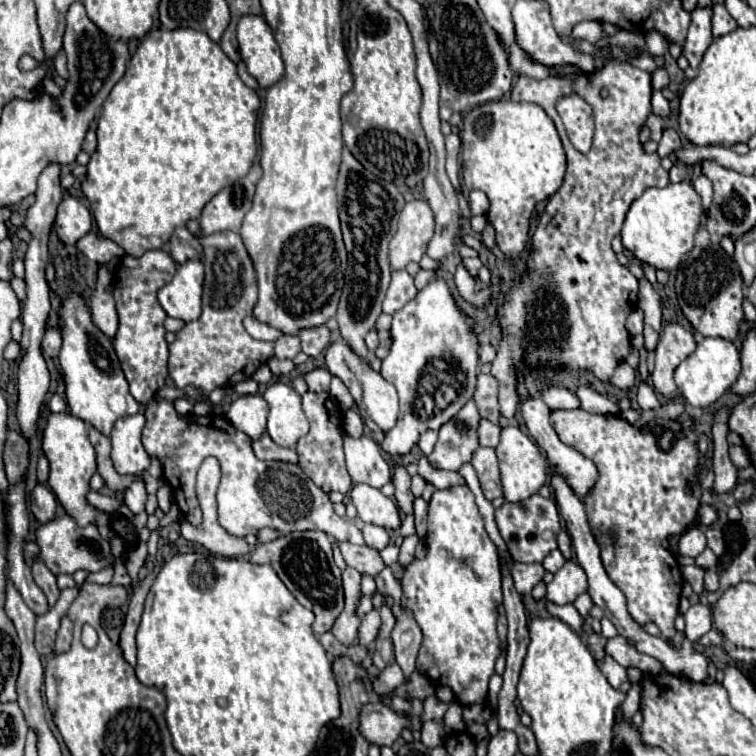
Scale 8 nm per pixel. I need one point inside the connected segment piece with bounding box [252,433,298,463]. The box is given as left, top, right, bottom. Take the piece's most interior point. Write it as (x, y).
(265, 449)

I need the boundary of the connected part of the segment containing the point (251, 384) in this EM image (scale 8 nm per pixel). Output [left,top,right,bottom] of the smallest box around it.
[232,378,258,394]

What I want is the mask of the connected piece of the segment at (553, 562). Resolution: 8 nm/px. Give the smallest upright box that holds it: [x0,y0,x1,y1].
[542,549,566,573]

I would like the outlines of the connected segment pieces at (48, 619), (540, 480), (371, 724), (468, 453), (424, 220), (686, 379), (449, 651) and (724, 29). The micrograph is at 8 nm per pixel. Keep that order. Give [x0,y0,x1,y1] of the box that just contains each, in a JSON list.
[[36,571,88,655],[496,427,546,503],[360,701,422,745],[428,399,480,471],[390,201,434,269],[674,337,740,407],[402,485,500,705],[712,3,738,37]]

